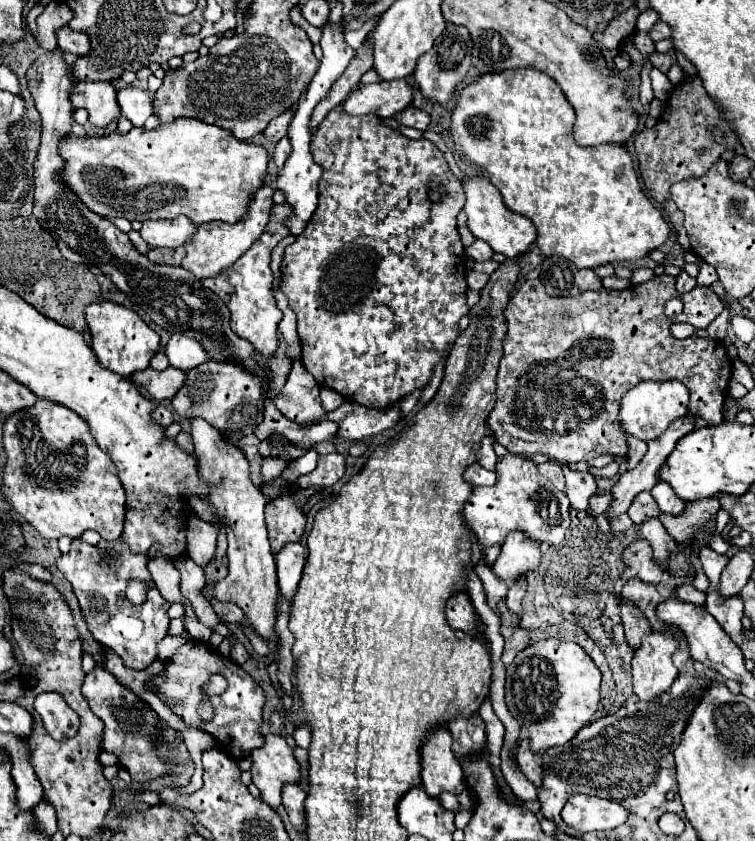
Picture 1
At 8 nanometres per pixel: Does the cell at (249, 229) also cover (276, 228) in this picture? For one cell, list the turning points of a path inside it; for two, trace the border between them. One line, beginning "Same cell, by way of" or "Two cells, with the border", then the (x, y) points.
Two cells, with the border (201, 280), (216, 277), (227, 267), (231, 267), (241, 255), (244, 255), (251, 248), (251, 245), (263, 234), (270, 219), (271, 207), (274, 204)

